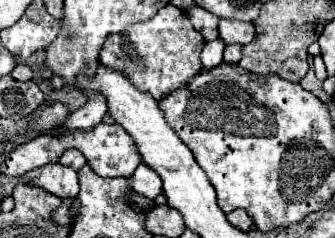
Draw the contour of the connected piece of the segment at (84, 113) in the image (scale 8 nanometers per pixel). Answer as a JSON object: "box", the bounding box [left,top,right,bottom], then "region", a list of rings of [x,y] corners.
{"box":[57,93,107,135],"region":[[[91,93],[87,103],[81,109],[77,109],[75,113],[71,113],[67,117],[67,123],[63,123],[57,129],[57,133],[65,135],[65,133],[73,133],[73,131],[91,131],[91,129],[95,129],[95,125],[101,123],[105,113],[107,113],[107,105],[103,101],[103,95]]]}

